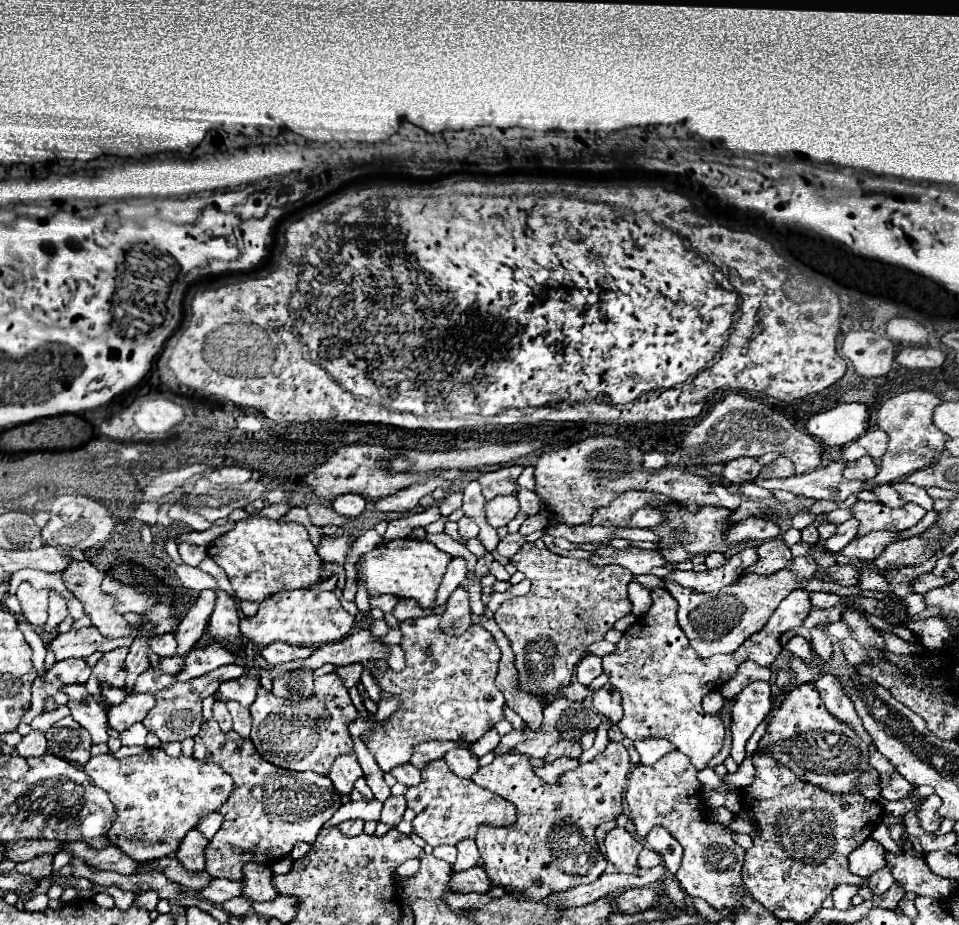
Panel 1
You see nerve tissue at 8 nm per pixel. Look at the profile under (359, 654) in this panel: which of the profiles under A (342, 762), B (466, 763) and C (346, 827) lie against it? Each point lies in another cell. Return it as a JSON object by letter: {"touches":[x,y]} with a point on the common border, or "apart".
{"A":"apart","B":"apart","C":"apart"}

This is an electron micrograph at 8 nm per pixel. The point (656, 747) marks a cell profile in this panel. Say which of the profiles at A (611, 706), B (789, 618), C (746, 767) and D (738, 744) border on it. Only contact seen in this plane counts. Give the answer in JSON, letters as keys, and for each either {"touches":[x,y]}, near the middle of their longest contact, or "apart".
{"A":"apart","B":{"touches":[657,738]},"C":"apart","D":"apart"}

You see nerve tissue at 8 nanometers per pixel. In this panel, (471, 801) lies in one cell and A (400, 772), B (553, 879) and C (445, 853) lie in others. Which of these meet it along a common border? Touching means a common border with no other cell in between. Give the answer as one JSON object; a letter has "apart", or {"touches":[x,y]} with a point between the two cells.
{"A":{"touches":[420,783]},"B":{"touches":[501,797]},"C":{"touches":[444,845]}}

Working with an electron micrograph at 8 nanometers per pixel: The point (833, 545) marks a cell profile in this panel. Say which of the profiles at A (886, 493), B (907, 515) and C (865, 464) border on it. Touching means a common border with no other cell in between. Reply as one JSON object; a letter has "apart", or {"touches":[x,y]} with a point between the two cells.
{"A":"apart","B":{"touches":[858,524]},"C":"apart"}

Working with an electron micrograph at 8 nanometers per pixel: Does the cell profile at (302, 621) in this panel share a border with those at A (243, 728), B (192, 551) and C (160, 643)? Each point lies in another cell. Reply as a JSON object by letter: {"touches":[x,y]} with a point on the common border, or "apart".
{"A":"apart","B":"apart","C":"apart"}

